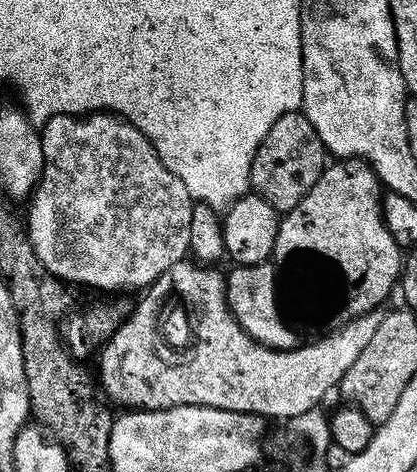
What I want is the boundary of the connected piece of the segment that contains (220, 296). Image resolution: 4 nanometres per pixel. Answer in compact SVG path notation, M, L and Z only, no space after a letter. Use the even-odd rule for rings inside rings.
M183 259L180 261L177 261L176 263L172 263L172 267L168 271L164 271L161 273L160 276L158 276L154 282L152 282L151 285L148 286L148 288L141 294L142 297L138 301L138 306L131 308L129 310L128 316L125 321L122 322L121 325L119 325L118 330L115 331L112 336L110 336L109 341L105 342L101 346L102 349L102 358L99 359L98 361L98 377L100 380L102 380L102 389L101 392L105 394L104 392L107 393L108 396L111 397L109 400L113 402L115 406L118 407L133 407L135 410L138 411L157 411L160 409L172 409L174 408L175 405L204 405L206 406L207 409L223 409L224 411L232 411L233 413L254 413L257 415L257 417L261 417L263 419L271 419L270 417L287 417L287 419L293 419L296 417L299 417L300 415L304 415L304 411L308 411L309 409L316 409L319 408L323 403L321 402L322 400L325 399L326 396L329 395L330 392L337 390L339 386L342 384L342 380L344 379L344 371L348 371L348 367L352 367L352 363L354 362L355 359L357 359L360 356L360 351L364 351L365 345L372 339L372 335L376 332L376 327L380 327L380 319L382 318L382 313L378 311L371 311L369 313L366 313L364 315L360 315L358 318L347 322L346 324L343 324L341 327L338 327L335 331L334 334L331 335L331 337L322 337L319 339L319 341L314 341L311 343L311 345L302 345L299 344L297 347L293 349L273 349L272 347L268 347L267 345L262 345L259 341L256 339L252 339L247 333L244 331L244 327L242 324L236 320L236 318L232 315L232 311L228 307L228 303L226 302L226 279L225 276L220 272L219 274L217 273L216 270L217 268L211 267L209 264L206 263L199 263L197 260L194 259ZM174 289L174 293L176 296L179 297L178 305L180 308L182 308L182 318L179 319L179 321L174 321L174 317L170 312L173 311L174 305L172 302L170 302L170 292L172 292ZM173 333L186 333L186 345L182 345L179 347L179 349L174 349L174 337Z

